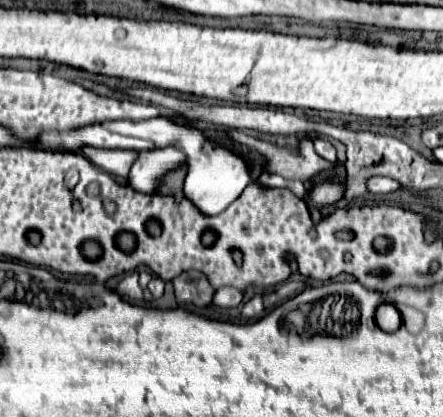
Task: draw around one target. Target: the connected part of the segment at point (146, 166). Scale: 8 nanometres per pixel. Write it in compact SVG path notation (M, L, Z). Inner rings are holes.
M167 147L159 151L143 151L133 163L129 173L129 185L143 193L155 193L157 181L185 163L179 149Z

